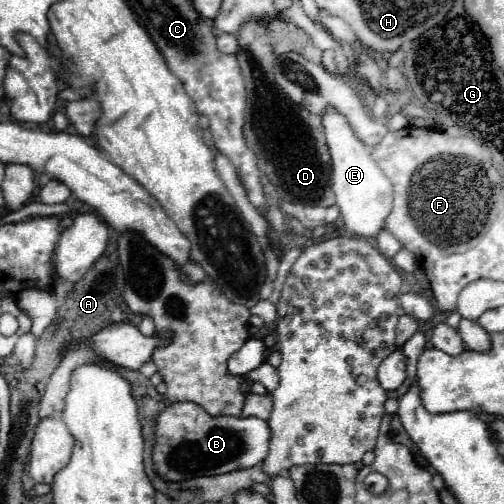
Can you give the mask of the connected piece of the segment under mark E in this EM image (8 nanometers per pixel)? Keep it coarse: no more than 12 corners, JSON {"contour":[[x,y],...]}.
{"contour":[[340,112],[322,116],[344,228],[376,238],[392,182]]}

